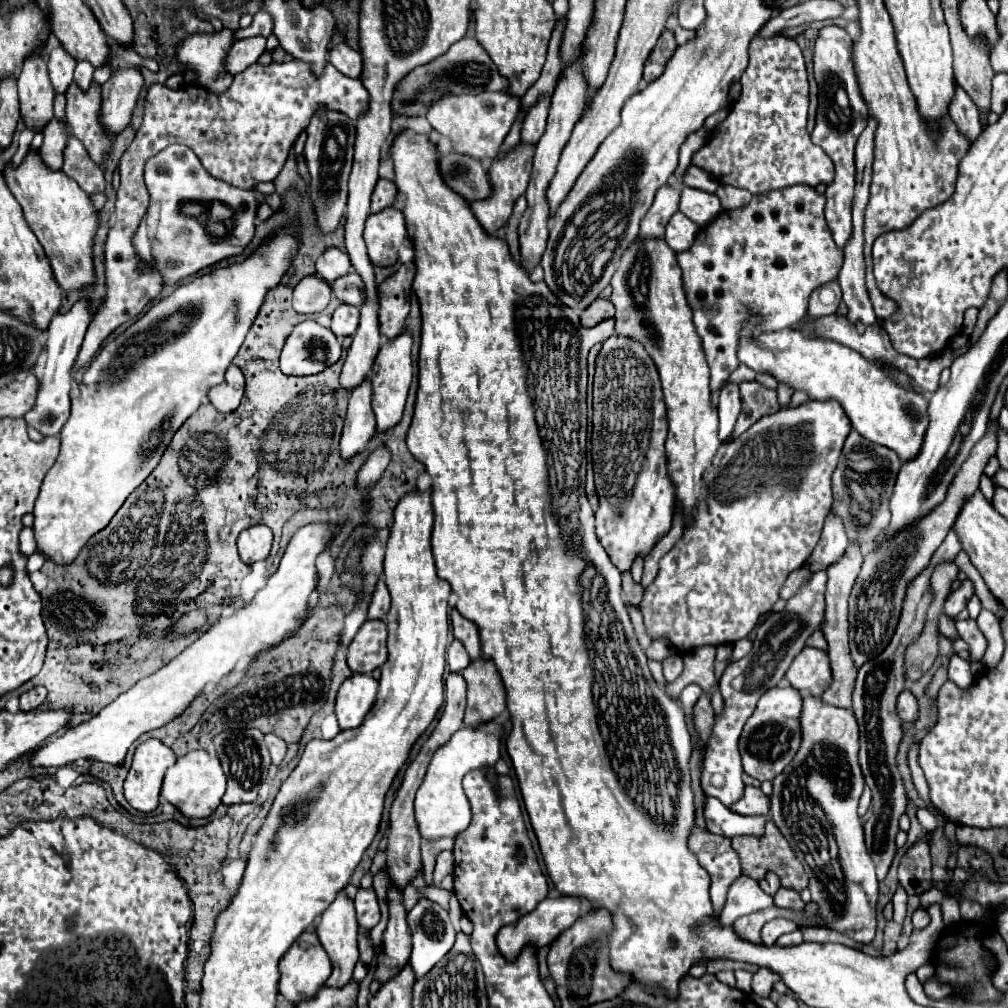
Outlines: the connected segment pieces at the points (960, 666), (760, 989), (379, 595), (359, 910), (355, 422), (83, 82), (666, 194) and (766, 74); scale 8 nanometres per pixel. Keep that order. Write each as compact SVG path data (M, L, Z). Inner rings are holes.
M952 654L950 662L948 662L948 678L954 684L958 684L960 688L968 688L974 680L974 676L970 672L970 662L962 660L958 654Z
M760 968L754 978L752 978L752 994L760 996L760 998L768 998L770 990L772 990L772 970L770 968Z
M378 580L376 588L374 588L374 594L372 594L372 602L368 606L368 618L380 620L380 618L384 618L384 614L388 610L390 610L390 594L388 594L386 582Z
M358 890L356 898L354 898L354 904L356 904L356 918L358 918L358 926L362 930L372 930L378 920L380 920L380 908L378 908L378 898L374 894L374 890Z
M362 380L350 394L350 406L344 420L344 432L340 440L342 458L348 460L362 452L376 432L376 418L372 412L372 380Z
M78 60L76 72L74 72L74 80L76 80L82 88L88 88L88 86L90 86L92 74L94 74L94 66L92 66L88 60Z
M668 184L662 186L656 192L654 204L650 206L648 214L642 218L640 222L640 238L650 238L650 236L664 236L664 228L670 220L670 216L678 210L678 200L680 200L680 192L676 192L674 188L670 188Z
M788 36L774 38L754 38L750 42L750 62L740 78L742 94L732 104L726 120L710 134L708 142L692 156L692 164L712 172L720 184L730 184L736 188L746 188L752 194L766 194L772 190L782 190L786 186L806 184L832 184L834 180L834 162L830 156L816 144L812 144L806 130L808 116L808 78L806 66L796 40Z

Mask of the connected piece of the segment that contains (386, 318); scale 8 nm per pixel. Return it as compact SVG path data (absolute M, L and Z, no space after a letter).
M414 260L400 266L396 274L386 278L378 286L378 298L380 298L380 324L384 336L398 336L402 330L402 324L406 322L406 316L410 312L410 292L412 292L412 280L416 274Z

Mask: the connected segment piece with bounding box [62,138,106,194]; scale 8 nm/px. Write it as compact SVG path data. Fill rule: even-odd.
M70 138L66 150L64 150L64 166L62 170L74 178L78 182L78 186L86 192L86 194L96 194L96 192L104 192L106 188L106 180L104 180L104 172L98 164L94 164L86 152L86 148Z

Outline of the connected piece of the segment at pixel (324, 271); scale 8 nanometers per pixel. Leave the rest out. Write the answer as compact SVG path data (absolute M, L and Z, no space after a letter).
M328 248L318 260L316 260L316 274L324 278L326 282L334 282L336 278L348 274L350 270L350 258L340 248Z

